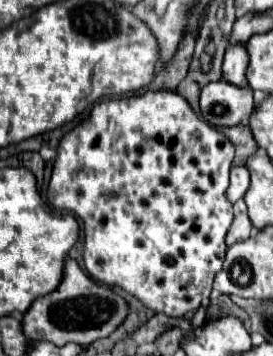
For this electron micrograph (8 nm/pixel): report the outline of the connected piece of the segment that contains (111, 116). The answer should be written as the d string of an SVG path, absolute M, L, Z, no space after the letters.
M147 91L145 95L135 95L129 99L111 99L111 101L101 101L93 107L89 119L85 119L81 125L77 125L71 133L67 133L57 149L57 159L53 165L53 175L49 181L47 189L47 199L49 205L59 209L59 211L73 211L83 221L85 229L85 267L89 275L105 285L111 287L121 287L123 291L135 295L141 299L149 309L157 313L165 313L169 317L183 317L187 311L193 311L201 305L203 299L209 297L213 279L221 271L223 259L225 259L225 235L231 227L233 221L233 205L227 199L225 191L229 187L229 169L235 157L235 145L215 127L211 127L207 121L203 121L191 105L175 91Z

